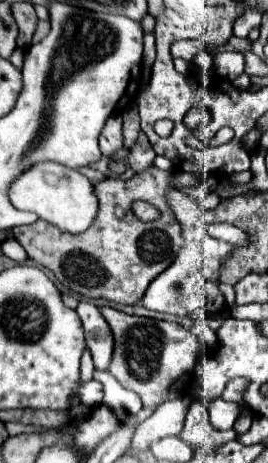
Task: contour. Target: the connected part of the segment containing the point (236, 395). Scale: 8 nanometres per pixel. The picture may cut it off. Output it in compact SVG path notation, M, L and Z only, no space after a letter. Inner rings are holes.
M234 379L234 381L230 381L230 383L226 385L224 393L222 393L222 399L224 399L224 401L234 401L234 403L238 403L240 409L242 409L242 413L248 413L248 409L246 409L244 403L242 403L242 391L244 391L244 387L246 387L246 381L244 381L244 379Z

